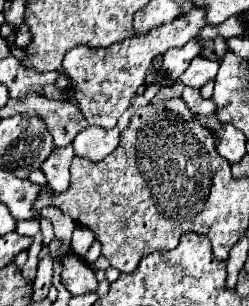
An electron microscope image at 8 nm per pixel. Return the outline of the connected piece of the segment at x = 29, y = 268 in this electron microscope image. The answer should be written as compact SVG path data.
M41 232L33 238L33 243L28 251L28 262L22 267L22 275L25 279L32 281L37 272L39 263L38 255L42 249L43 235Z

